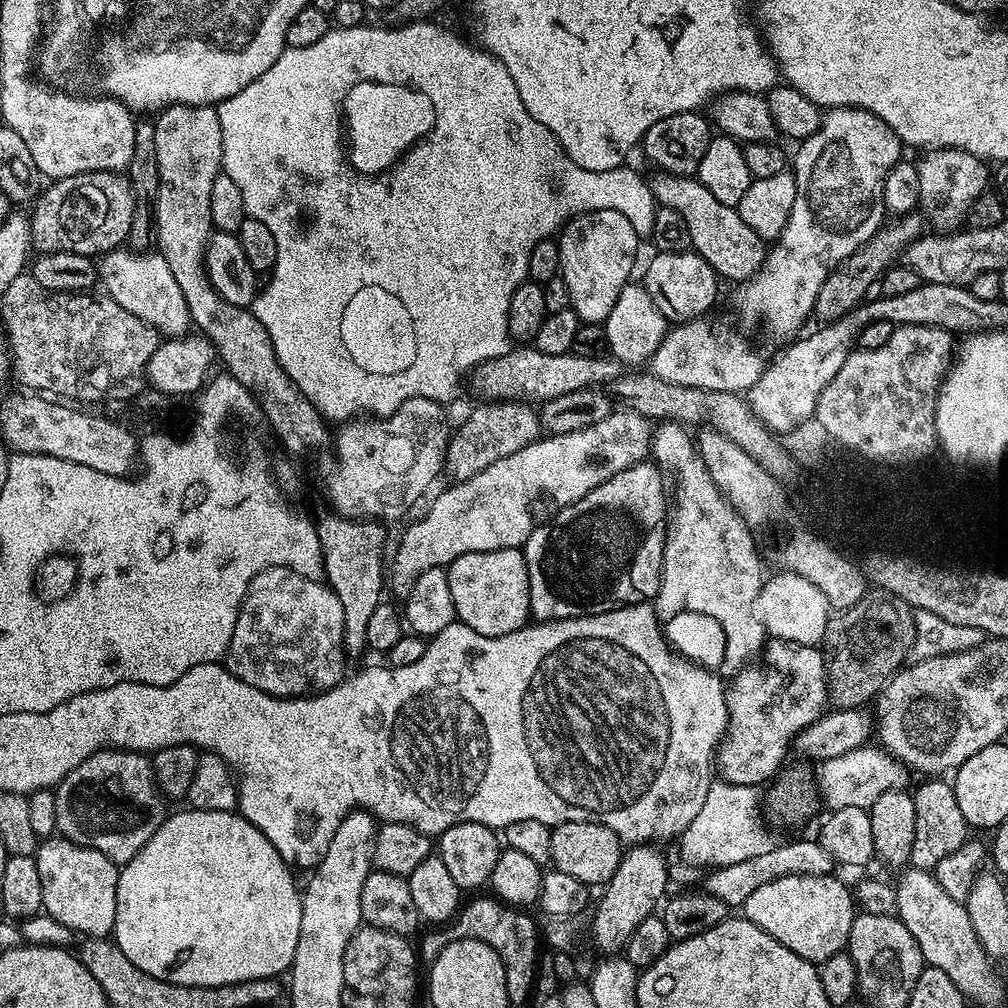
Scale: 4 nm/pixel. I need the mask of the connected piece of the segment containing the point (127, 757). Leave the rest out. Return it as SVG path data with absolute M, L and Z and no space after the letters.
M101 750L70 770L55 789L56 832L78 846L106 854L117 866L129 864L164 825L165 797L156 784L151 759L143 752Z

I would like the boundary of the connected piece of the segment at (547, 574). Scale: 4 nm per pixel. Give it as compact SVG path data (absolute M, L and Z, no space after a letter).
M645 462L635 464L633 468L622 470L614 474L602 486L590 490L580 500L575 500L573 504L561 507L556 516L556 521L548 529L537 527L528 535L527 542L522 546L524 561L528 567L528 577L530 578L530 606L531 615L537 621L547 622L550 620L573 620L578 615L578 609L583 615L597 616L599 612L606 612L613 608L623 608L634 604L655 601L658 590L660 589L660 567L664 557L664 543L668 540L668 521L670 519L670 496L664 493L664 480L661 469L655 463Z

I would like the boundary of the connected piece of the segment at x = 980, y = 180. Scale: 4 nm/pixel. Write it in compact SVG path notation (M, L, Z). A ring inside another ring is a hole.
M928 150L921 160L915 161L918 170L918 190L920 191L919 207L924 208L923 215L933 224L933 229L944 234L951 234L961 227L960 224L968 216L972 203L990 184L990 168L985 161L972 156L969 152L955 150ZM989 168L989 172L988 172Z

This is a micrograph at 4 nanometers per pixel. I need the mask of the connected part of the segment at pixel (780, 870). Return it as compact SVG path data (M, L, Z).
M815 839L792 840L789 844L780 843L773 846L766 854L756 858L749 858L737 865L726 865L724 868L713 868L703 879L703 891L713 894L716 898L726 902L730 908L740 908L759 886L766 886L767 882L777 881L787 876L826 876L833 871L834 861L830 854L823 849Z

